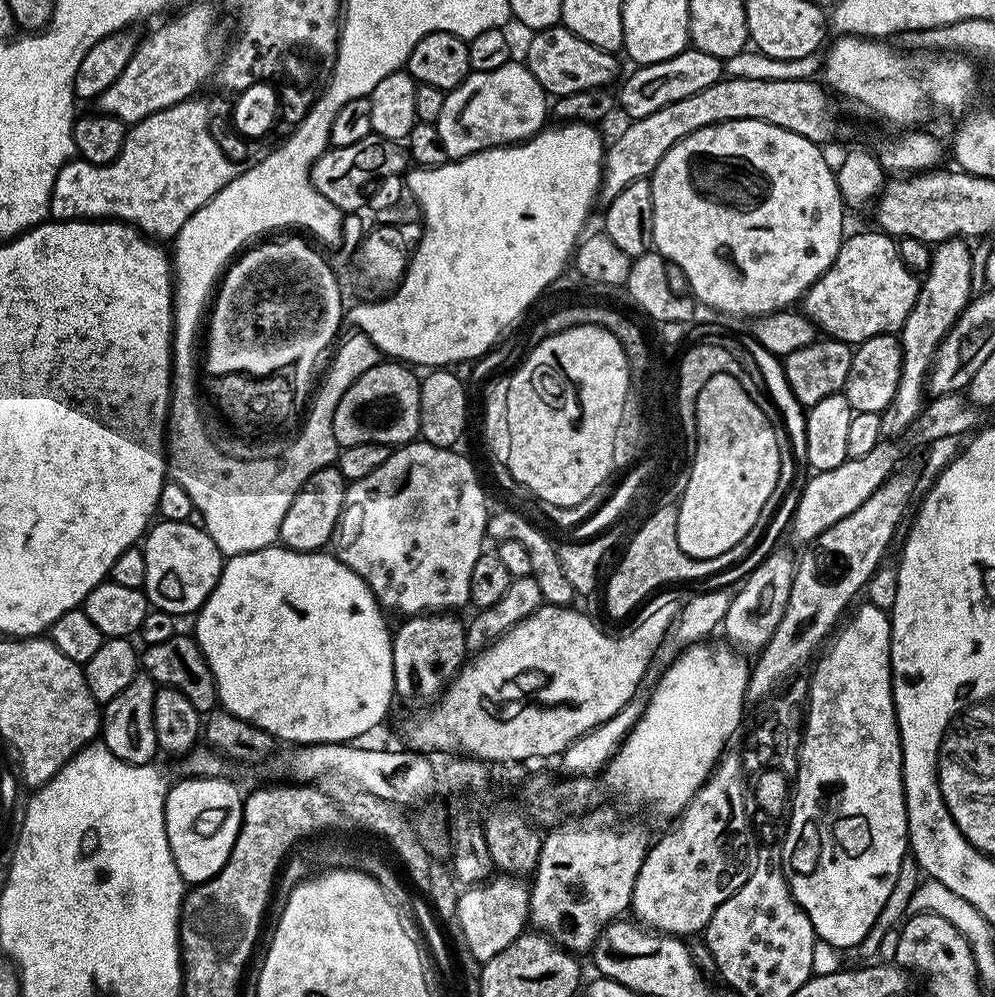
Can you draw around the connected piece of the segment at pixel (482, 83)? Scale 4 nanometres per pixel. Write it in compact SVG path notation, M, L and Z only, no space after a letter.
M510 62L506 66L498 66L498 70L485 72L469 72L468 77L451 89L442 102L442 114L438 114L435 126L438 134L442 134L442 143L446 145L449 160L461 160L475 152L487 148L501 148L503 144L518 144L521 140L528 140L545 127L550 116L550 97L544 88L530 74L530 70L523 63Z

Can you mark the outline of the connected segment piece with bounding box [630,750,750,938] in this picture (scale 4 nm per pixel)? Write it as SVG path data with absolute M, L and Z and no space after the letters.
M732 750L725 751L708 781L675 817L676 825L649 847L634 882L630 909L643 927L681 938L703 933L714 910L744 884L750 871L750 852L748 856L744 845L750 827L750 815L744 805L744 775L741 757Z

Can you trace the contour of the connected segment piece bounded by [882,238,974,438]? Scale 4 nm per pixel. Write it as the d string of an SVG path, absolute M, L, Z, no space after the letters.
M964 238L944 240L932 248L932 261L927 272L923 273L920 293L901 326L898 339L902 350L902 374L898 380L898 390L894 390L894 398L890 406L882 413L882 430L888 438L900 438L904 431L911 429L920 418L926 405L926 385L929 372L932 370L933 360L939 350L941 342L947 338L948 331L954 326L955 320L959 318L963 310L974 296L972 291L972 252L968 249L969 241Z

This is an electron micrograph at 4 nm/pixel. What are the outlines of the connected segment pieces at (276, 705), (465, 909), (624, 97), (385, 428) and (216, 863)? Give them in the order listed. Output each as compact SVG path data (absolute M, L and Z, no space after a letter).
M273 546L257 552L244 552L240 556L225 559L214 590L206 598L200 611L195 613L194 635L216 683L216 698L219 707L234 714L262 730L266 730L277 741L289 740L289 745L297 744L343 744L359 741L359 736L376 728L388 716L388 707L394 701L394 666L392 665L392 632L384 621L385 609L376 601L376 595L366 586L366 582L350 566L346 566L331 551L299 552L293 548Z
M500 874L482 884L465 887L457 895L456 920L460 923L470 954L474 954L478 962L494 958L494 954L502 954L510 942L524 935L529 923L529 891L529 885L523 879Z
M691 46L674 58L646 64L632 71L636 72L628 77L625 75L624 85L618 88L618 108L628 115L629 121L646 118L646 114L654 114L654 110L662 110L662 106L670 106L670 102L682 102L682 98L690 98L690 94L698 94L698 90L714 86L725 75L722 61L714 58L714 54L702 54L702 50Z
M381 362L356 379L350 390L342 394L338 410L334 410L334 438L340 448L358 446L362 442L403 446L417 439L420 431L420 380L412 372L415 371L411 367L400 362Z
M190 776L180 778L177 784L175 781L169 787L164 803L166 838L170 842L170 854L174 854L178 874L182 874L185 885L195 886L206 882L214 878L218 870L222 870L226 858L230 858L234 838L238 838L243 809L242 792L224 776Z

